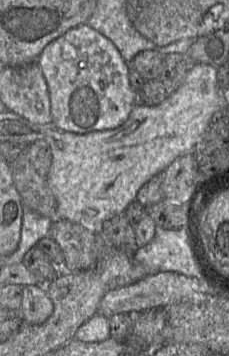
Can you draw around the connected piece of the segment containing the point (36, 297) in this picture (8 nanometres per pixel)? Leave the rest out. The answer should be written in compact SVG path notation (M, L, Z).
M44 286L23 287L20 314L24 322L32 325L43 324L53 314L53 310L53 302Z

